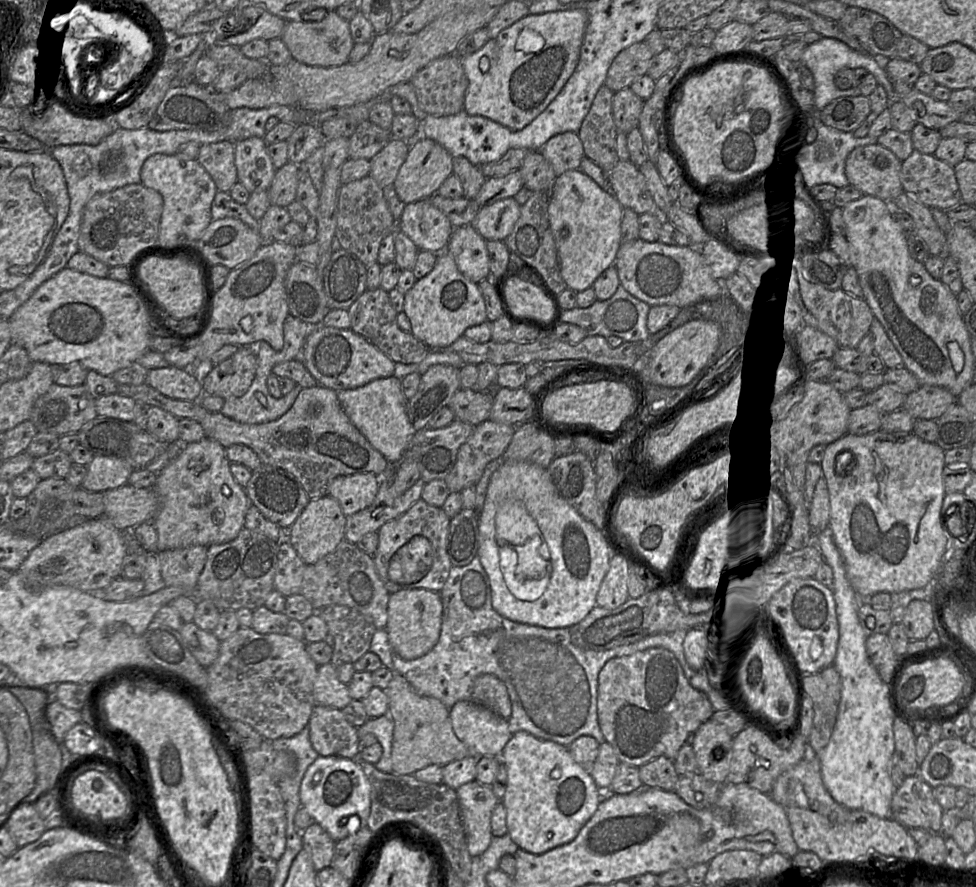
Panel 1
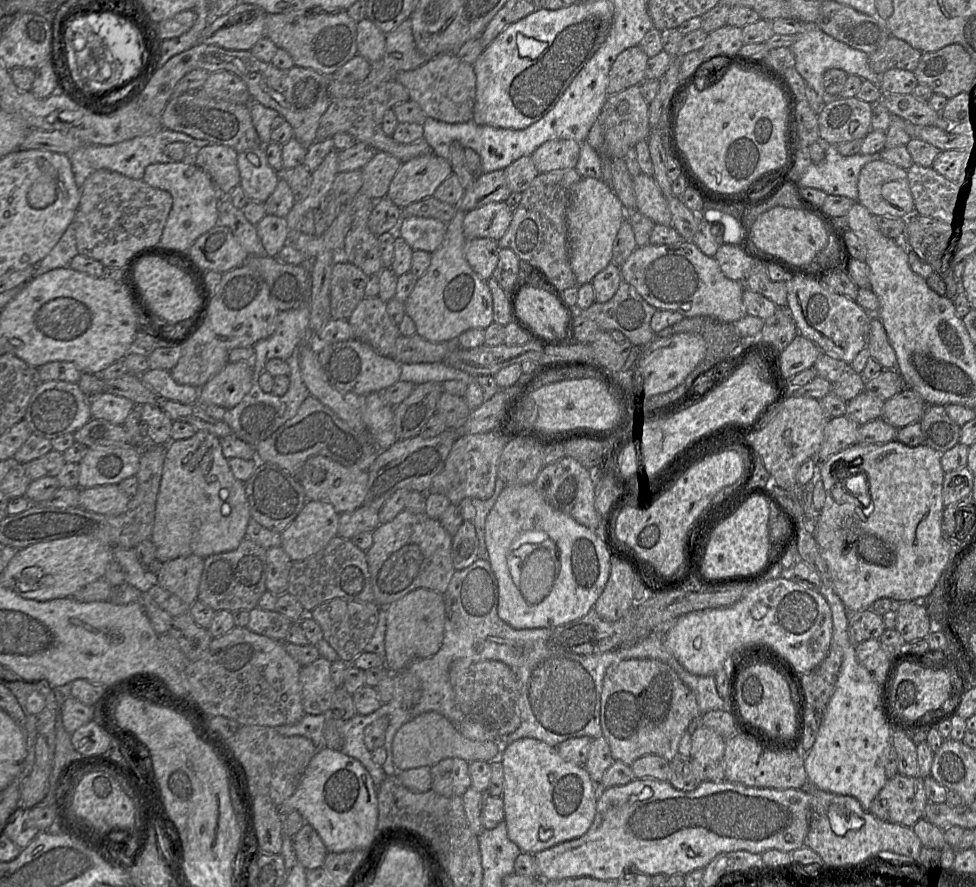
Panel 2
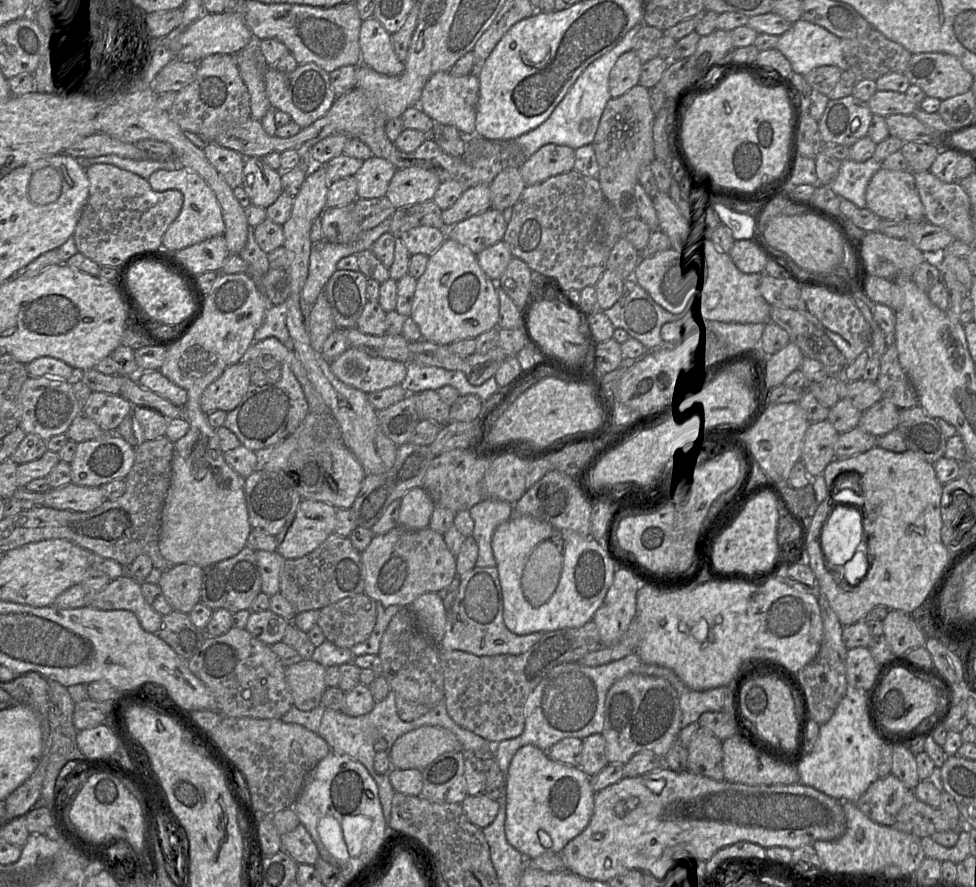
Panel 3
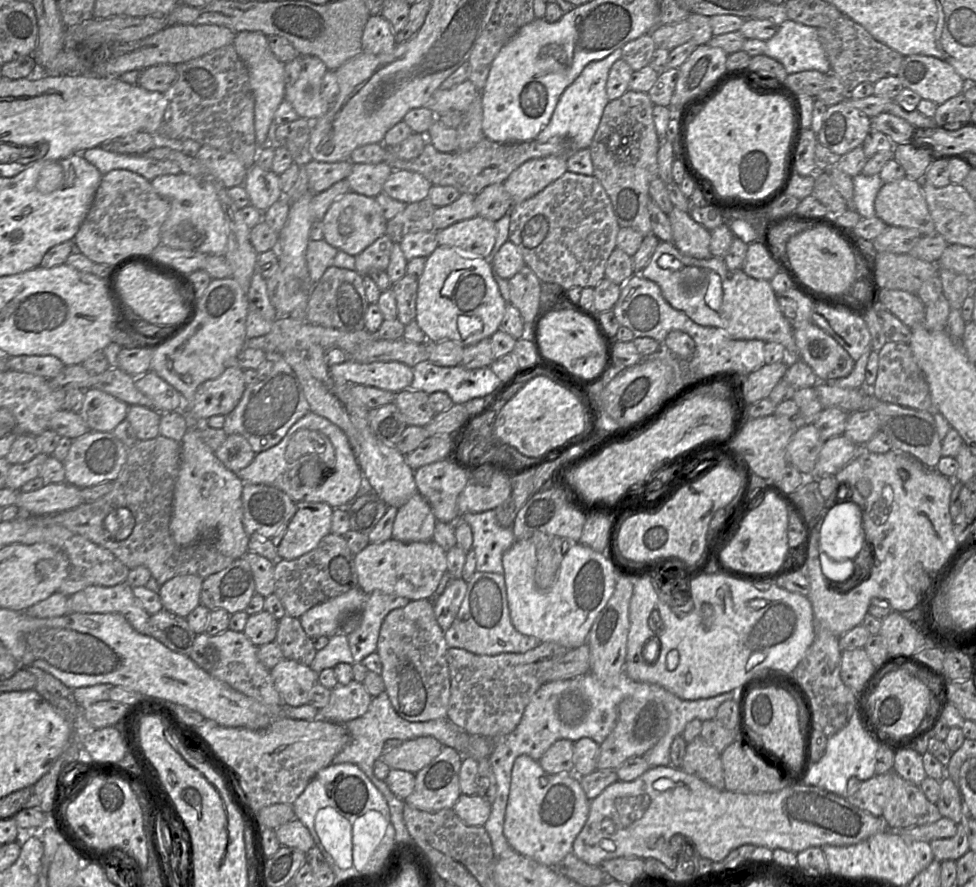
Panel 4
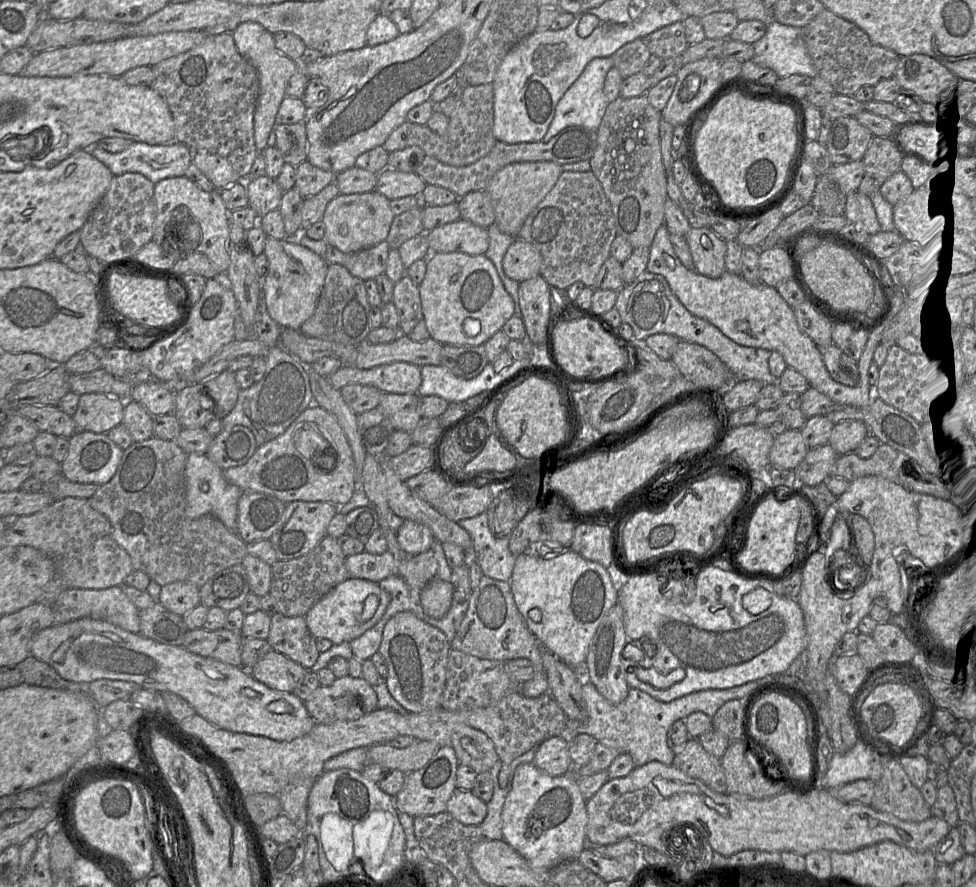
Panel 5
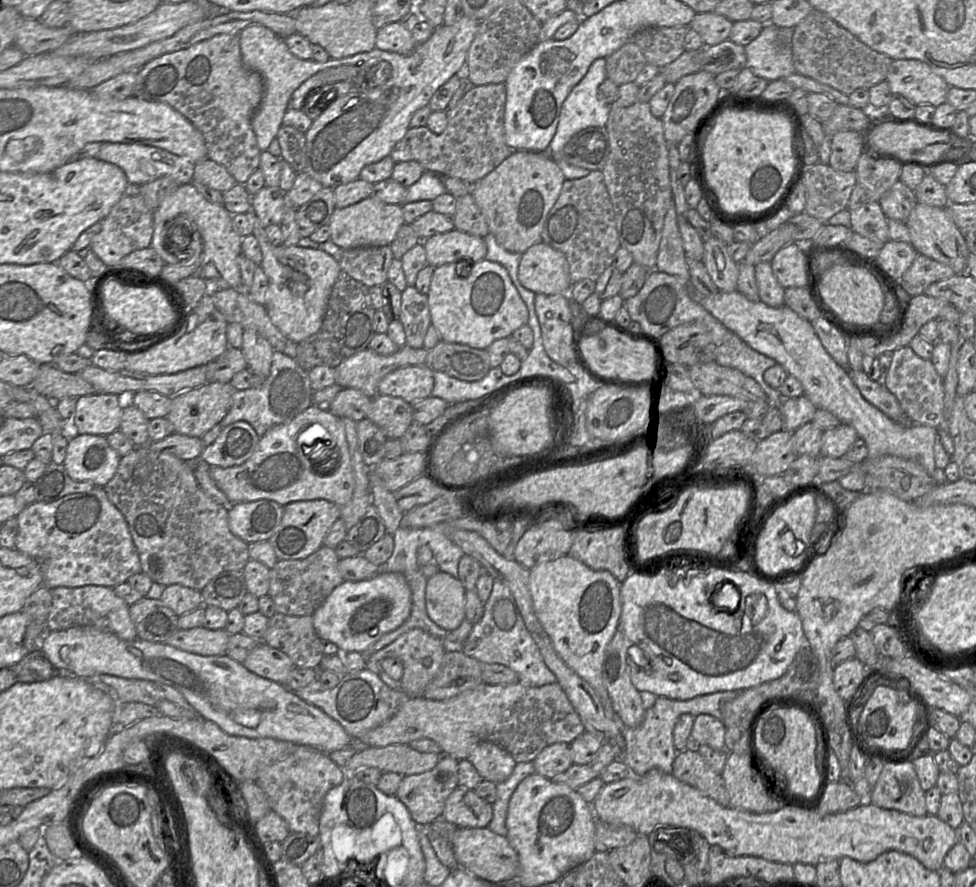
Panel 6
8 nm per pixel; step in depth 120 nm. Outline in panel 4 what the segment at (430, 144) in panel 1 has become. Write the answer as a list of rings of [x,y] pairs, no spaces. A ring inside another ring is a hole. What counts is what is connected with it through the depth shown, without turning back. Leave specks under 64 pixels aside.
[[[393,170],[383,185],[383,193],[405,204],[419,202],[428,198],[432,184],[421,174]]]

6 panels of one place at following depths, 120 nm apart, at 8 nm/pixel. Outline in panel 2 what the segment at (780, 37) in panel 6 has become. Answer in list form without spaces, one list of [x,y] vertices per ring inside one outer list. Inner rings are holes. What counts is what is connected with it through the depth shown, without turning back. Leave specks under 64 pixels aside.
[[[805,26],[805,29],[798,35],[796,42],[790,48],[795,57],[794,68],[805,82],[822,97],[823,104],[840,99],[839,94],[829,95],[823,88],[823,74],[832,68],[842,69],[847,75],[854,74],[863,80],[869,80],[880,89],[882,75],[876,74],[870,68],[868,54],[834,39],[817,26]]]

